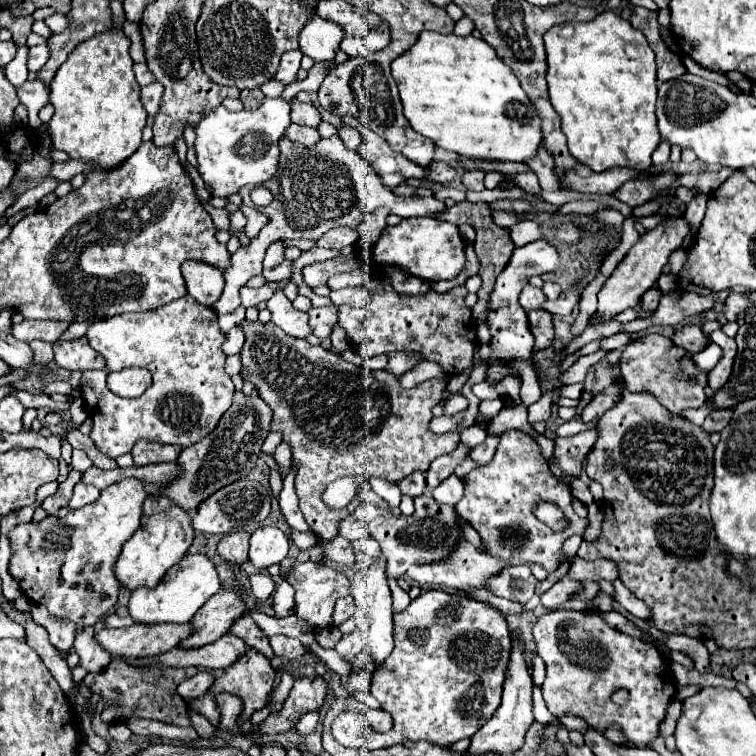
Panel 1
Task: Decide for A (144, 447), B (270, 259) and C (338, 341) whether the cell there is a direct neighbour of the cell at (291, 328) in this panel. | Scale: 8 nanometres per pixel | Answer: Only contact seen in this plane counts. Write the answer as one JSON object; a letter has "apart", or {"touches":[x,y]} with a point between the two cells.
{"A":"apart","B":"apart","C":"apart"}

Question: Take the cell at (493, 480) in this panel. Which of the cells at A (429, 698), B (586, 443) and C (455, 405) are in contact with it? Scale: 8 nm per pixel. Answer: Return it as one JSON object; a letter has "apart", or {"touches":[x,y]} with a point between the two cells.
{"A":{"touches":[457,593]},"B":{"touches":[557,476]},"C":"apart"}

